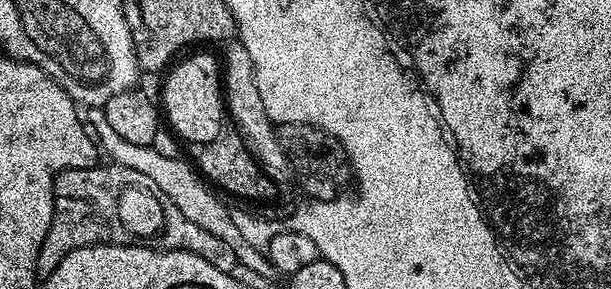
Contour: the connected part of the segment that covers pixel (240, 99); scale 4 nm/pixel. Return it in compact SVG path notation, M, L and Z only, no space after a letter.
M234 43L221 56L221 80L225 98L225 113L233 124L234 132L241 135L245 147L255 157L255 161L268 173L276 183L292 180L293 170L287 152L281 147L276 122L265 111L265 103L261 103L261 91L257 91L257 79L253 71L253 59L249 59L249 51L245 51L242 43Z

